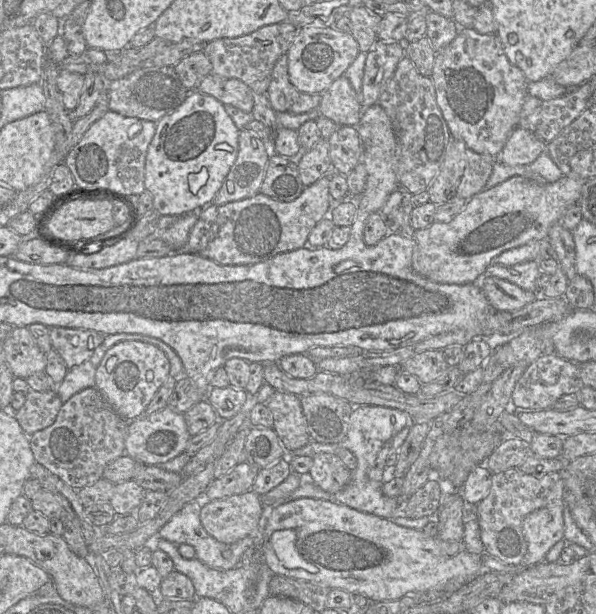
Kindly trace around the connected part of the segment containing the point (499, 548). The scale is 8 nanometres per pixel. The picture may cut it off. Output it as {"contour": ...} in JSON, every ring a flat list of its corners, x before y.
{"contour":[[518,467,492,473,491,485,487,495,476,505,476,517,484,553,501,561,519,565,527,552,523,535,524,518,534,510,543,508,557,499,563,499,564,479,559,472,545,474,526,474]]}

